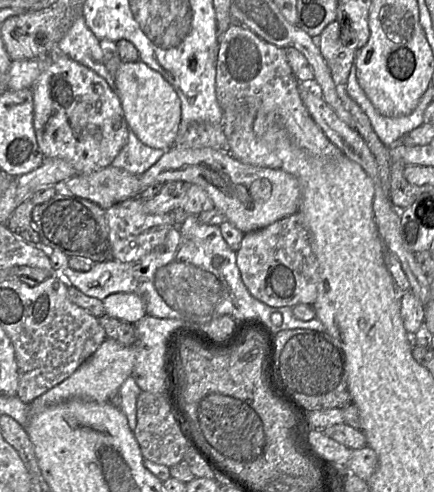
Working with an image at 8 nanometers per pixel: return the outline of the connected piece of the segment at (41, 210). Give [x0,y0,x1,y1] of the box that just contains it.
[32,192,114,263]

